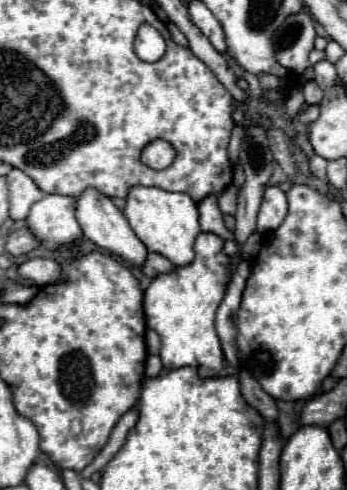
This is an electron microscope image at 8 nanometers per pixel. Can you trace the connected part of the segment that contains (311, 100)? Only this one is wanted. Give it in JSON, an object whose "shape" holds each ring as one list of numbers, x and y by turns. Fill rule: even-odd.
{"shape":[[313,80,307,82,303,94,305,94,305,104,319,104,323,100,323,90]]}

